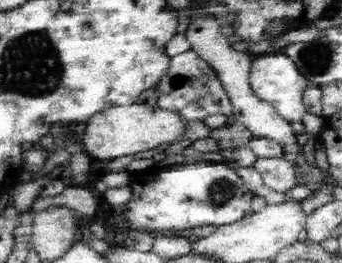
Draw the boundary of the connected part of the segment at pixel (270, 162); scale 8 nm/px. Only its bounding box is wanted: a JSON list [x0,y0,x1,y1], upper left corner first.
[254,157,296,193]

